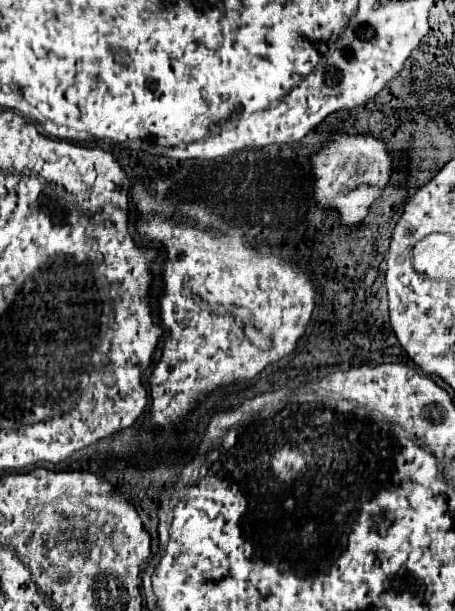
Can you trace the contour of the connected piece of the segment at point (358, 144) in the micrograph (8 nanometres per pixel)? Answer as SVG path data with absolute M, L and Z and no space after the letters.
M337 133L317 155L311 157L315 177L315 202L321 209L337 209L344 225L355 225L367 215L367 207L381 197L381 191L389 183L391 155L385 151L385 143L371 135L347 135Z

